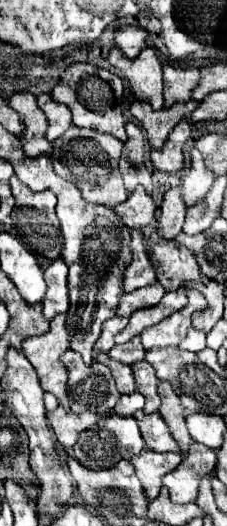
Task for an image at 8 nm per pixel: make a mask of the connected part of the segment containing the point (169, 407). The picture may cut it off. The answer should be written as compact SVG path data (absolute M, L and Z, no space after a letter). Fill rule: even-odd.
M160 382L158 386L158 396L162 398L162 406L160 406L160 414L166 420L170 434L174 436L174 440L180 446L180 454L186 456L188 454L188 446L192 444L192 438L186 430L186 412L180 404L180 398L176 396L174 388L170 386L170 382Z

